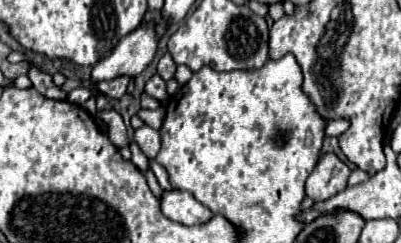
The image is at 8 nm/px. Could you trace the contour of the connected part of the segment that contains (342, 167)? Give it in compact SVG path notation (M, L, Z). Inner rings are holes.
M324 153L306 181L306 195L314 201L326 201L346 189L350 169L334 153Z

